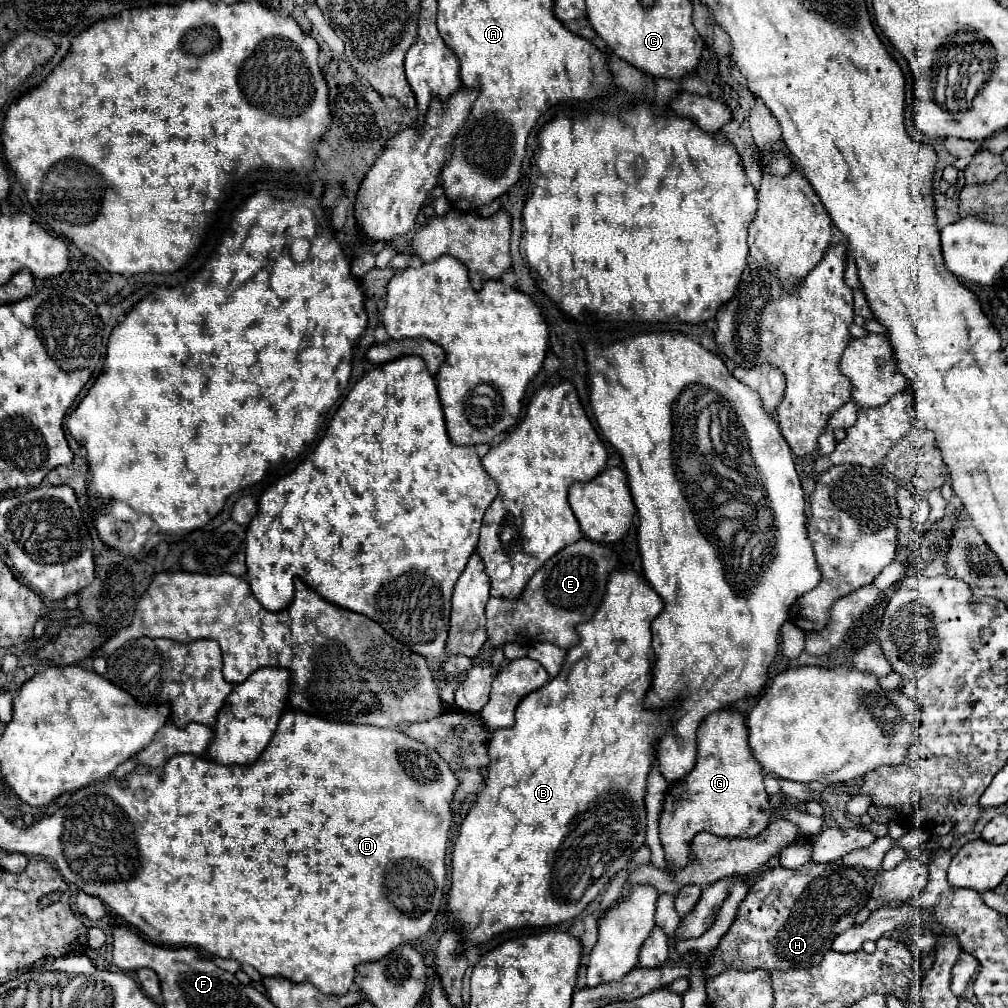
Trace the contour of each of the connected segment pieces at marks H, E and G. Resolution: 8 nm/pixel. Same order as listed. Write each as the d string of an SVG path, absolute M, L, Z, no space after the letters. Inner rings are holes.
M809 861L799 869L785 869L775 867L761 871L747 897L741 901L737 909L737 917L731 929L721 937L717 949L713 949L709 961L705 963L705 977L711 979L721 973L725 967L733 969L807 969L821 961L821 957L831 949L833 939L843 931L851 929L855 923L855 915L865 907L869 901L869 893L865 889L865 879L853 867L845 867L837 863L815 863Z
M589 539L565 547L551 557L527 583L519 599L491 597L487 603L487 635L493 647L505 643L517 643L521 647L533 647L549 641L561 649L577 645L577 625L589 621L603 601L609 575L621 567L619 555L607 547Z
M737 709L709 715L697 731L697 763L687 779L669 787L659 821L665 859L675 869L691 863L691 843L701 831L719 837L757 837L771 819L769 795L763 789L761 765L747 743L747 727Z

